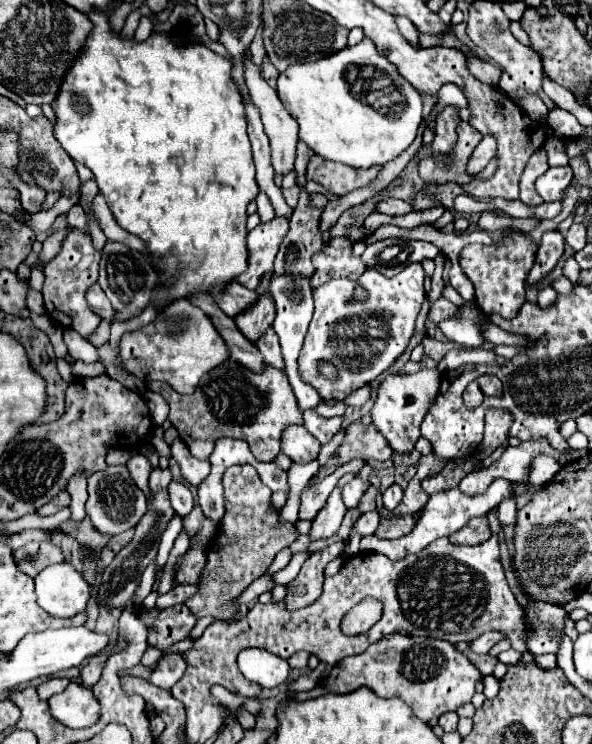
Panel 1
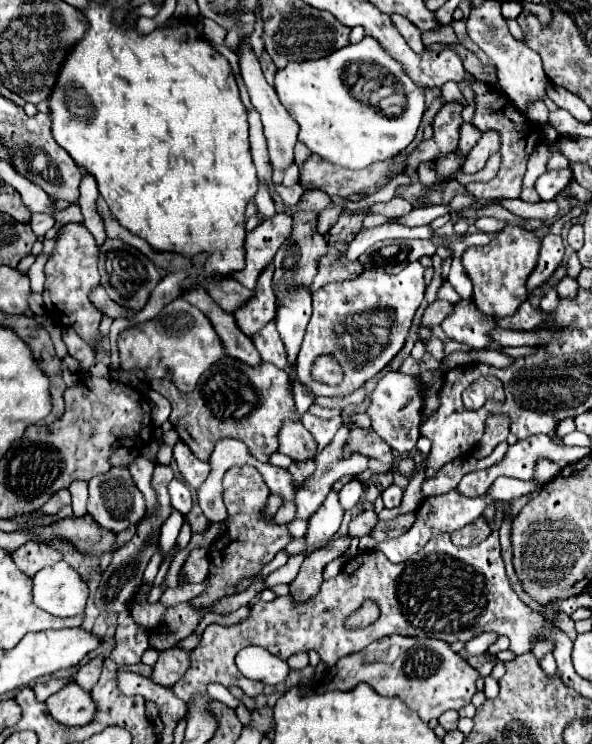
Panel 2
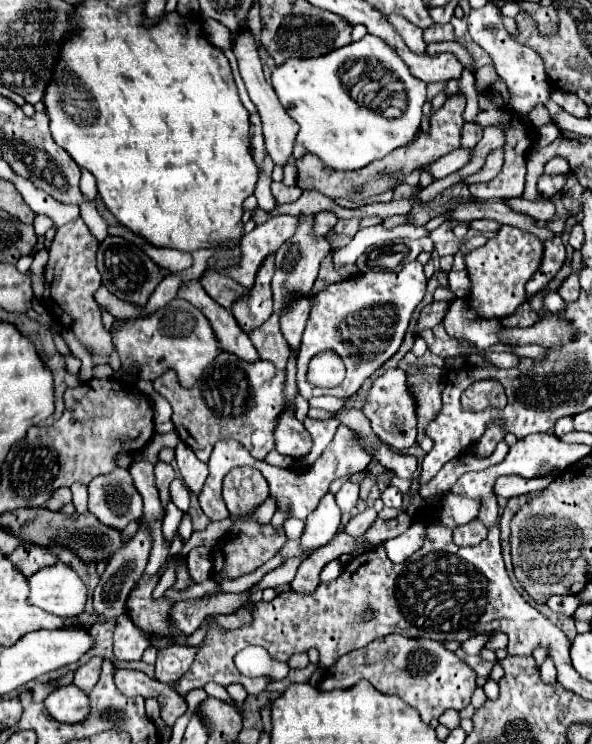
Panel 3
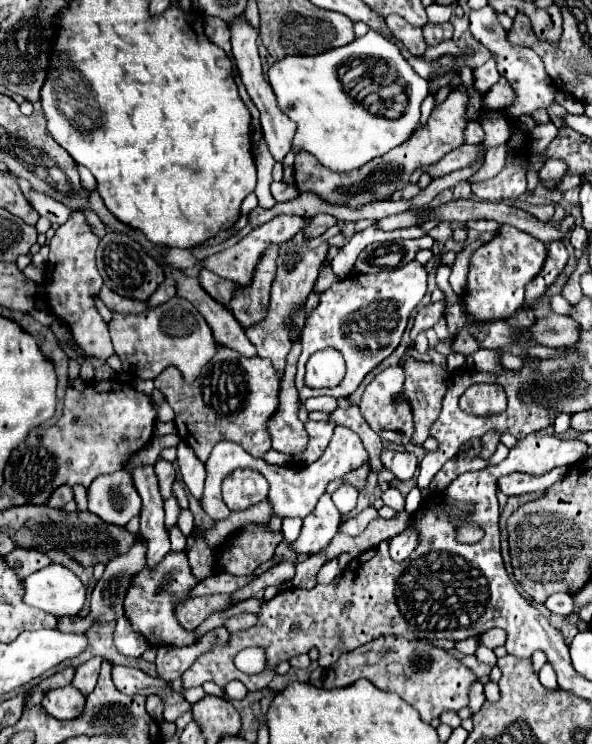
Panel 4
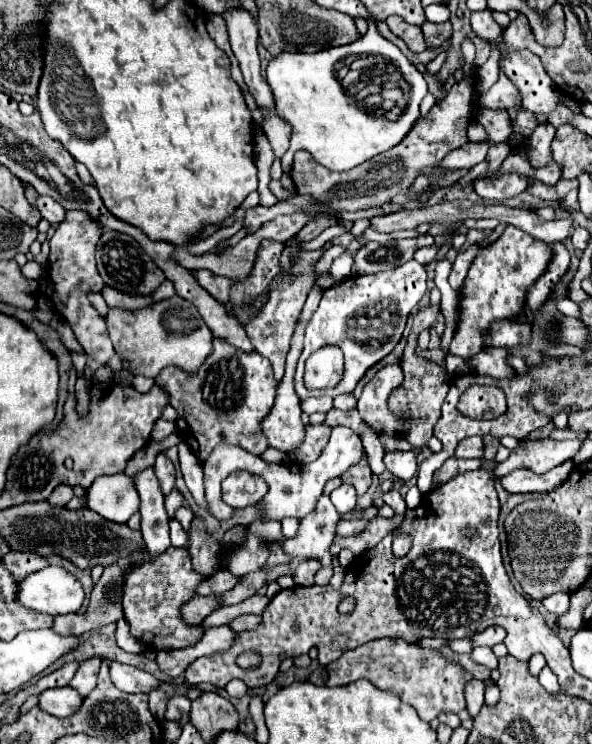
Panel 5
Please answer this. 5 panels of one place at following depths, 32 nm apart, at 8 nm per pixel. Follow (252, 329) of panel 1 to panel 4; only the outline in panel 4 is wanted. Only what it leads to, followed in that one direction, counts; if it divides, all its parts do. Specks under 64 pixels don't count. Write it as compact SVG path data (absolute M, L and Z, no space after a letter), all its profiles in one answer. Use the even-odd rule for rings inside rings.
M272 246L264 250L264 256L260 256L260 264L256 264L256 272L252 276L252 282L248 286L238 286L232 294L232 314L236 320L248 328L264 318L268 298L270 298L270 284L276 276L276 256L280 252L280 246Z

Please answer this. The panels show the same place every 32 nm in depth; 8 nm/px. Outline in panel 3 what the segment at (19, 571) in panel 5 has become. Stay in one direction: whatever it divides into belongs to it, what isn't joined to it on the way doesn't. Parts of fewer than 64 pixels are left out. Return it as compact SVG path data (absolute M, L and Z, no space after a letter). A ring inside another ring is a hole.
M32 544L18 546L8 558L20 572L38 572L40 568L56 564L56 558L46 548L38 548Z

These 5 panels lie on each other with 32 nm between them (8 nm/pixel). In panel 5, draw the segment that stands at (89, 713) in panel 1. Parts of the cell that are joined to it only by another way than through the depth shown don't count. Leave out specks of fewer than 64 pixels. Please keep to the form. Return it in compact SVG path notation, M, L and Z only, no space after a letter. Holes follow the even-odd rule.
M64 686L64 688L48 688L40 694L38 700L38 708L42 708L44 712L56 716L56 718L66 718L72 716L72 712L76 712L82 704L82 698L78 692L74 692L72 688Z

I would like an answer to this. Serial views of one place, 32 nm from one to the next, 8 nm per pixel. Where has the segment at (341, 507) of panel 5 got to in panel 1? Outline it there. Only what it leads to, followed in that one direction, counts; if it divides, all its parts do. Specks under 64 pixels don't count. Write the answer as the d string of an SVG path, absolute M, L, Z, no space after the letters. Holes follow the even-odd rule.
M356 476L354 480L350 480L350 482L342 488L342 500L344 500L344 506L346 506L346 508L358 506L358 502L360 502L362 494L368 490L368 486L370 486L370 482L360 480L358 476Z

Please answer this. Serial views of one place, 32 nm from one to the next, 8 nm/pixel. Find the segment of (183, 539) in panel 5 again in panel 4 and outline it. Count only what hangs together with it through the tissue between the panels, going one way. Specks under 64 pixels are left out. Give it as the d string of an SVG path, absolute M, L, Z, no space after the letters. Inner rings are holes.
M176 524L169 533L171 550L180 551L184 550L187 538L182 534L178 525Z

